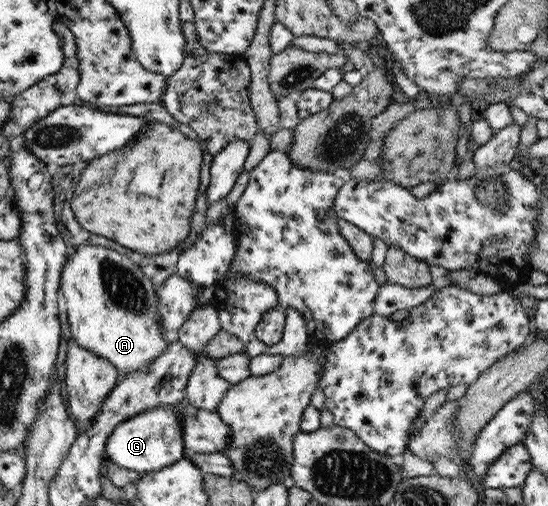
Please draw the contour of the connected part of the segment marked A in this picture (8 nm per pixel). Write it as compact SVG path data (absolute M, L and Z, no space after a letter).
M80 244L74 247L72 256L64 261L60 270L61 293L65 298L65 317L69 323L71 338L77 345L106 359L113 368L125 374L146 368L148 363L166 348L169 336L163 334L156 317L157 287L144 276L140 267L135 265L129 256L101 246Z

